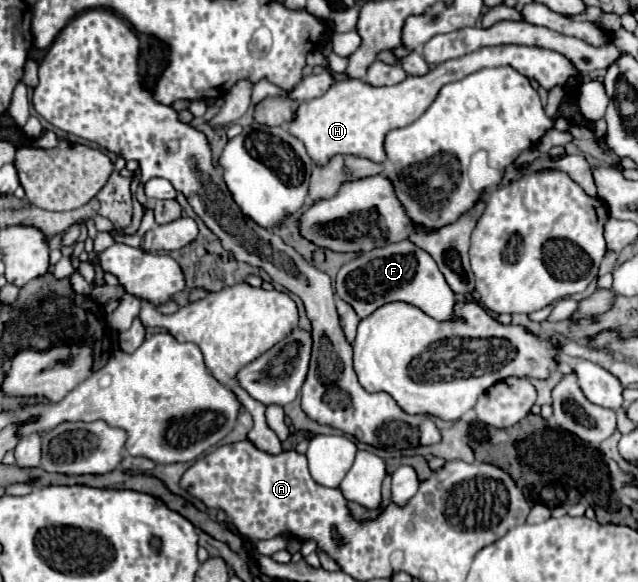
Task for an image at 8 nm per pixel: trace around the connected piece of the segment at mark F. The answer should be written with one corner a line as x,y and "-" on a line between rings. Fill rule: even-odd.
411,241
389,243
385,247
357,253
349,263
339,269
335,277
335,293
355,309
359,319
371,315
377,307
385,303
405,301
419,307
433,319
445,321
451,319
455,303
455,293
445,283
433,257

